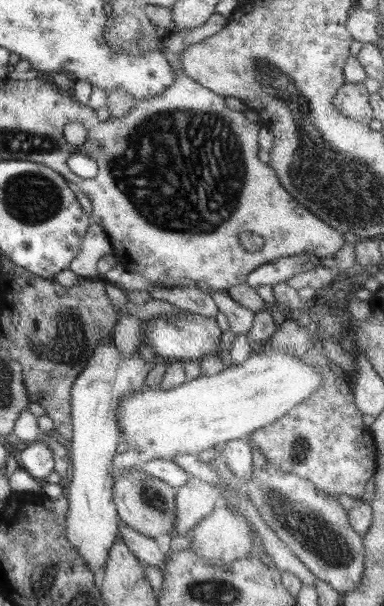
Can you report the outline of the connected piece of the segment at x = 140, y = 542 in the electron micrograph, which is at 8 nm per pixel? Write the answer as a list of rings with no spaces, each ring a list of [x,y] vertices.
[[[120,523],[120,538],[128,545],[128,548],[140,559],[143,564],[149,564],[154,568],[162,568],[167,553],[162,552],[155,539],[140,534],[136,529],[122,526]]]

